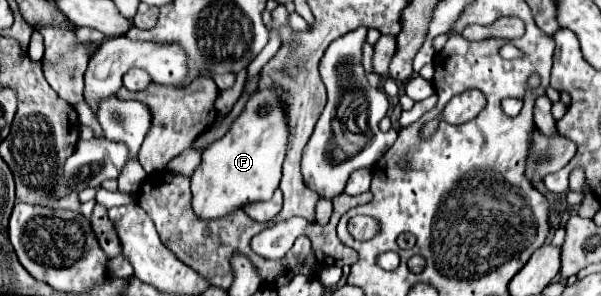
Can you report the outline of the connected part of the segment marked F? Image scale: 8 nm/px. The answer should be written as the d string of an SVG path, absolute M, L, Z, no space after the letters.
M271 91L253 93L229 133L201 153L201 163L191 175L191 207L195 215L201 219L221 219L247 203L271 199L281 181L287 137L289 131L279 99Z

